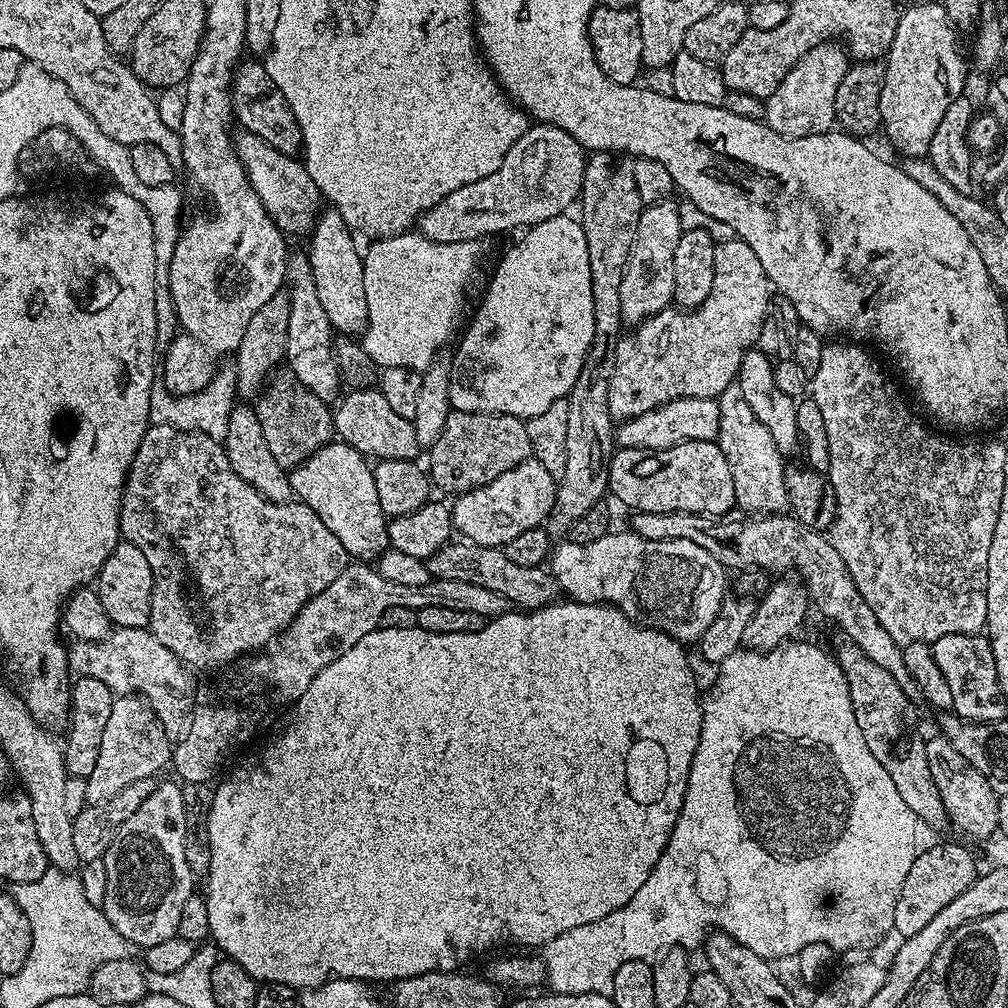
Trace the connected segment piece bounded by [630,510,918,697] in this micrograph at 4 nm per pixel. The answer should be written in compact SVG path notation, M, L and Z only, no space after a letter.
M733 510L709 519L703 512L638 512L631 518L631 531L642 538L686 538L686 542L694 542L702 546L702 550L714 554L725 570L761 568L764 572L788 574L793 568L796 571L793 573L804 581L804 589L808 591L815 611L817 608L826 619L833 620L840 627L839 631L862 649L866 658L878 662L882 670L890 670L898 686L902 686L908 696L917 695L915 679L903 661L903 647L896 644L886 630L882 630L882 622L874 618L874 610L870 610L862 594L858 594L858 586L854 586L854 578L850 578L850 570L846 570L846 562L842 562L838 550L834 550L831 539L825 533L814 531L791 514L749 514Z

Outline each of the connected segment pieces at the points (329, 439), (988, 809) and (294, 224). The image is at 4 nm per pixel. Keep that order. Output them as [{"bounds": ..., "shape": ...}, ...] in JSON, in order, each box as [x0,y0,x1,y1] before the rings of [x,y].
[{"bounds":[254,370,336,470],"shape":[[[280,370],[275,373],[265,384],[263,392],[256,397],[254,407],[258,414],[258,422],[262,422],[262,438],[266,438],[266,446],[270,446],[270,454],[285,470],[297,468],[302,462],[306,462],[320,448],[333,443],[336,436],[336,427],[332,421],[333,409],[318,394],[310,394],[302,382],[290,370]]]},{"bounds":[926,735,1000,840],"shape":[[[943,735],[929,739],[926,743],[926,762],[930,762],[930,774],[934,774],[934,786],[942,794],[942,806],[946,806],[949,825],[957,828],[964,836],[972,840],[984,840],[987,836],[996,836],[998,832],[998,802],[1000,797],[986,782],[986,778]]]},{"bounds":[234,131,322,236],"shape":[[[237,131],[234,136],[236,153],[248,175],[250,186],[258,198],[262,198],[262,206],[270,214],[272,221],[285,234],[300,236],[311,233],[316,224],[316,217],[322,211],[322,197],[314,178],[306,170],[303,159],[292,157],[292,154],[270,146],[270,142],[258,138],[253,132]]]}]

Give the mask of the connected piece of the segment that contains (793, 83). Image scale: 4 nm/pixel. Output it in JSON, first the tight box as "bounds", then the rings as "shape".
{"bounds":[764,42,850,140],"shape":[[[829,42],[807,49],[797,59],[790,74],[778,82],[778,90],[774,90],[774,94],[770,94],[764,101],[764,120],[778,134],[795,140],[833,131],[838,82],[842,82],[849,67],[850,57],[843,43]]]}

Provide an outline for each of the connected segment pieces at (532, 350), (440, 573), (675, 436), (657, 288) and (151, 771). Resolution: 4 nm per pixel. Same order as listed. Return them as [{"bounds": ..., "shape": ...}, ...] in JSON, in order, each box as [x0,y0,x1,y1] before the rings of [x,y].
[{"bounds":[449,215,594,418],"shape":[[[575,215],[555,216],[546,222],[538,222],[523,233],[524,236],[500,261],[492,272],[492,281],[484,292],[484,301],[468,328],[468,333],[454,349],[452,357],[452,373],[449,374],[449,402],[458,412],[481,412],[482,414],[510,414],[527,418],[534,414],[542,414],[550,406],[550,402],[558,402],[567,397],[568,391],[578,382],[578,374],[584,365],[586,354],[594,342],[594,290],[590,282],[590,254],[586,250],[586,234],[584,227]]]},{"bounds":[427,542,561,610],"shape":[[[471,542],[456,543],[444,544],[442,550],[438,550],[427,560],[429,577],[437,580],[455,578],[458,582],[474,582],[474,586],[486,586],[486,590],[494,590],[494,594],[502,594],[511,605],[520,610],[544,608],[561,599],[560,583],[554,579],[547,567],[518,566],[510,562],[503,548],[478,546]]]},{"bounds":[614,398,720,450],"shape":[[[678,398],[658,406],[654,410],[646,410],[646,414],[638,414],[634,418],[623,421],[615,429],[614,440],[622,448],[649,448],[650,450],[666,450],[670,446],[678,446],[687,440],[716,440],[720,434],[720,402],[716,398]]]},{"bounds":[622,199,684,325],"shape":[[[675,199],[647,205],[641,212],[638,231],[634,233],[634,246],[630,246],[630,258],[626,262],[626,274],[622,278],[622,318],[625,325],[640,324],[673,303],[674,249],[684,232],[680,206]]]},{"bounds":[86,696,173,801],"shape":[[[116,696],[112,701],[110,718],[106,721],[106,730],[102,730],[102,750],[98,750],[98,762],[86,778],[89,801],[110,799],[130,783],[155,777],[159,768],[169,767],[173,747],[173,741],[143,696]]]}]

